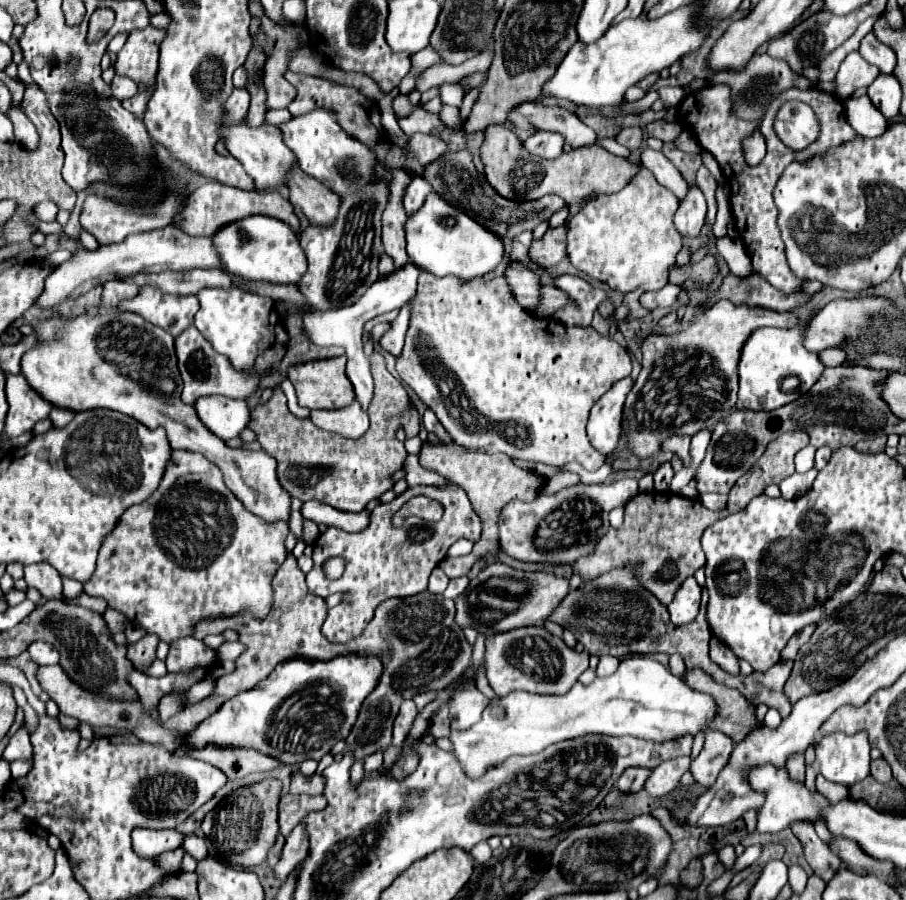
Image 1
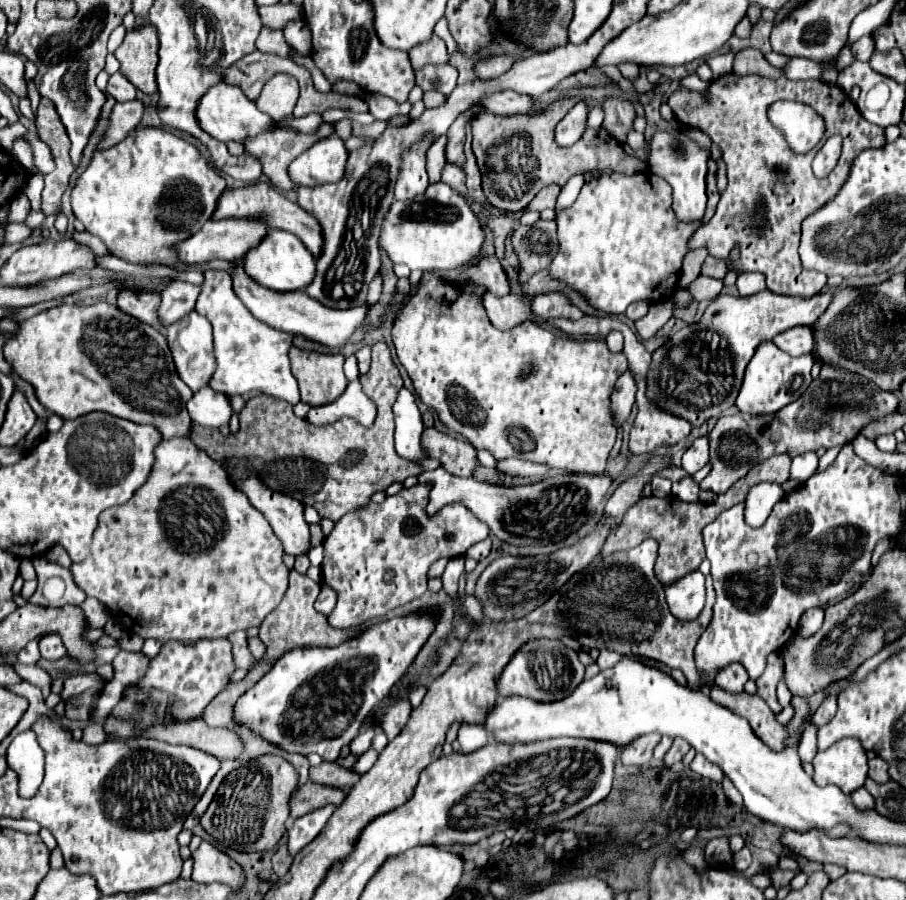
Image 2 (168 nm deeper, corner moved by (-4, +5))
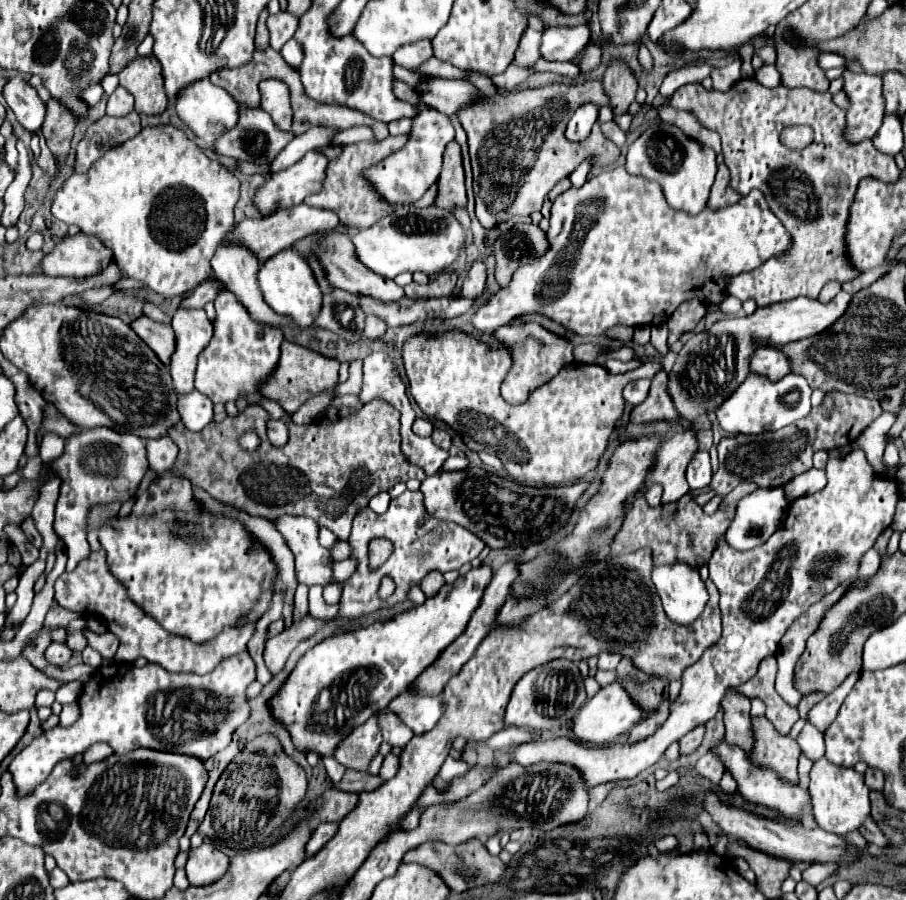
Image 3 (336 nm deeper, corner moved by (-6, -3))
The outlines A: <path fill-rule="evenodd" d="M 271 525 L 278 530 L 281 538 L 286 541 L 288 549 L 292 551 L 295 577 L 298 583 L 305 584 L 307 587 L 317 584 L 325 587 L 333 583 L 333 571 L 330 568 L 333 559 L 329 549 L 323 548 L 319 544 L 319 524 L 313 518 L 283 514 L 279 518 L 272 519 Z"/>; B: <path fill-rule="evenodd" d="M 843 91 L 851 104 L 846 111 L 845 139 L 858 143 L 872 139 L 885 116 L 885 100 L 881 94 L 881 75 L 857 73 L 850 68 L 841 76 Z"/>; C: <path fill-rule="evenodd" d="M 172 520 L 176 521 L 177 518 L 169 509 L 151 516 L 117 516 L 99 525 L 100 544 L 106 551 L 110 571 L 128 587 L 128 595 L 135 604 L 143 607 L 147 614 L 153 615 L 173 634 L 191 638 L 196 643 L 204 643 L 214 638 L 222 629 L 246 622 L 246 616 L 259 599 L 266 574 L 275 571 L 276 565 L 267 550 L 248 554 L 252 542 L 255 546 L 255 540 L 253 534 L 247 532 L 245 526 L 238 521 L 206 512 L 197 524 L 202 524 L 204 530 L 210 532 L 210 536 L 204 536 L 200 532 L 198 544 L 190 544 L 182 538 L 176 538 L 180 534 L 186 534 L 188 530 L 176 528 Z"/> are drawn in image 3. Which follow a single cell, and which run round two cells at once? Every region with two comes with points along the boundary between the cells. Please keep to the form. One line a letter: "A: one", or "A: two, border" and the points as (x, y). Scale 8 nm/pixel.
A: one
B: one
C: one

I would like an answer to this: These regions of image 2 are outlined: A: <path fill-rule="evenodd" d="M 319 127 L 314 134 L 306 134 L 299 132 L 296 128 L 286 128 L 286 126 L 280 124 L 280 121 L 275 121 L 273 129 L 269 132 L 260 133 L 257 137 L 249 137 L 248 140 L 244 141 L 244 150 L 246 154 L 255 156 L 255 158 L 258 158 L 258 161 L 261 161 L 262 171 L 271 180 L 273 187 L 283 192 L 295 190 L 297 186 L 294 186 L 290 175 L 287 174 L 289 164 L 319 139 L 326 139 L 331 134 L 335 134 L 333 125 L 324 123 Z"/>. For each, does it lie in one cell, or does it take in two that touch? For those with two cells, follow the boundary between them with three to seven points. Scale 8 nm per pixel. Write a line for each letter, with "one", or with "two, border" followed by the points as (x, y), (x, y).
A: one

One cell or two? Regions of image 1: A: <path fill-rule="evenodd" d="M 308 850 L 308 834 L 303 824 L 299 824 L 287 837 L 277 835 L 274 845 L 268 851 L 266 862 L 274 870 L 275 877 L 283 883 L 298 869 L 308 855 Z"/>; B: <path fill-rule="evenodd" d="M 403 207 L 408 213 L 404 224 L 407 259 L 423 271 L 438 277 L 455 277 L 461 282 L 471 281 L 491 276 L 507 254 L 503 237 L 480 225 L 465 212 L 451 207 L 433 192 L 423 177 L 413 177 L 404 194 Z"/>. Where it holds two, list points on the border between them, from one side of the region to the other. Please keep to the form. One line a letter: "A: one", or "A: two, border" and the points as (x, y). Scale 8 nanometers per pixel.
A: two, border (285, 837), (280, 849), (279, 858), (273, 868)
B: two, border (432, 192), (426, 196), (421, 206), (408, 216)

